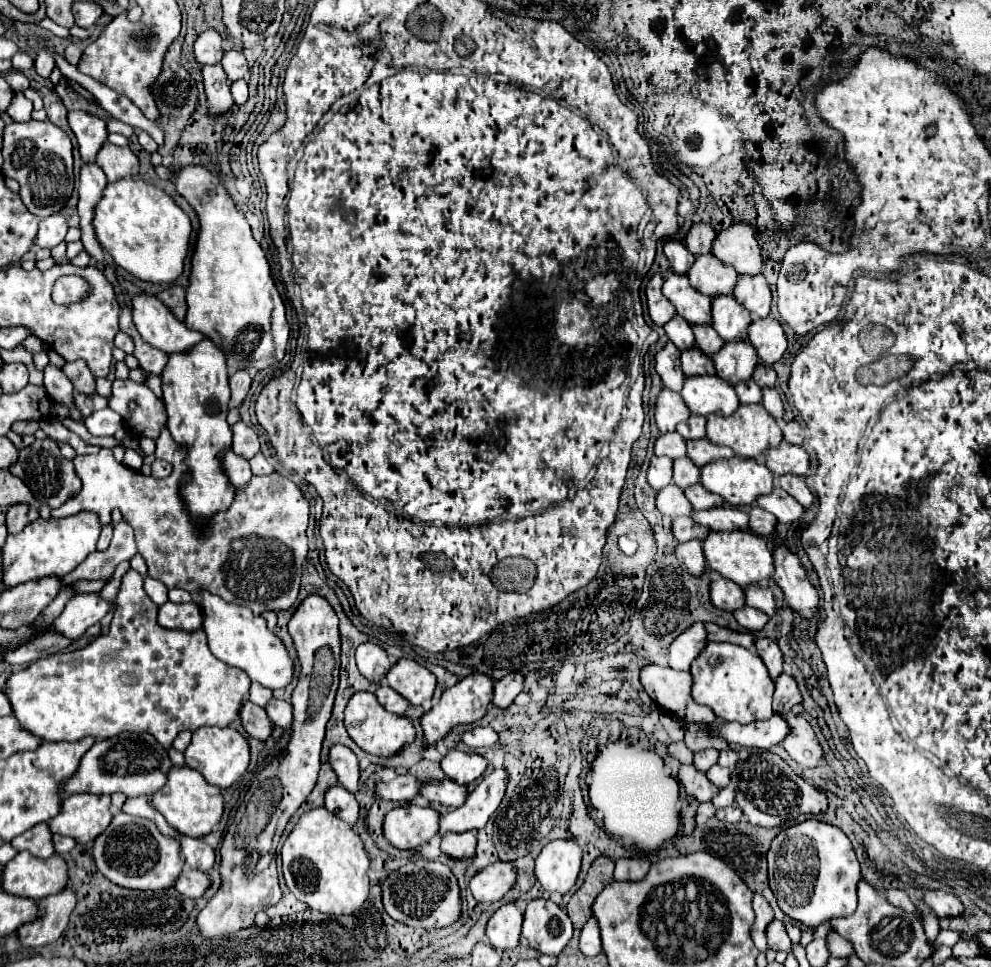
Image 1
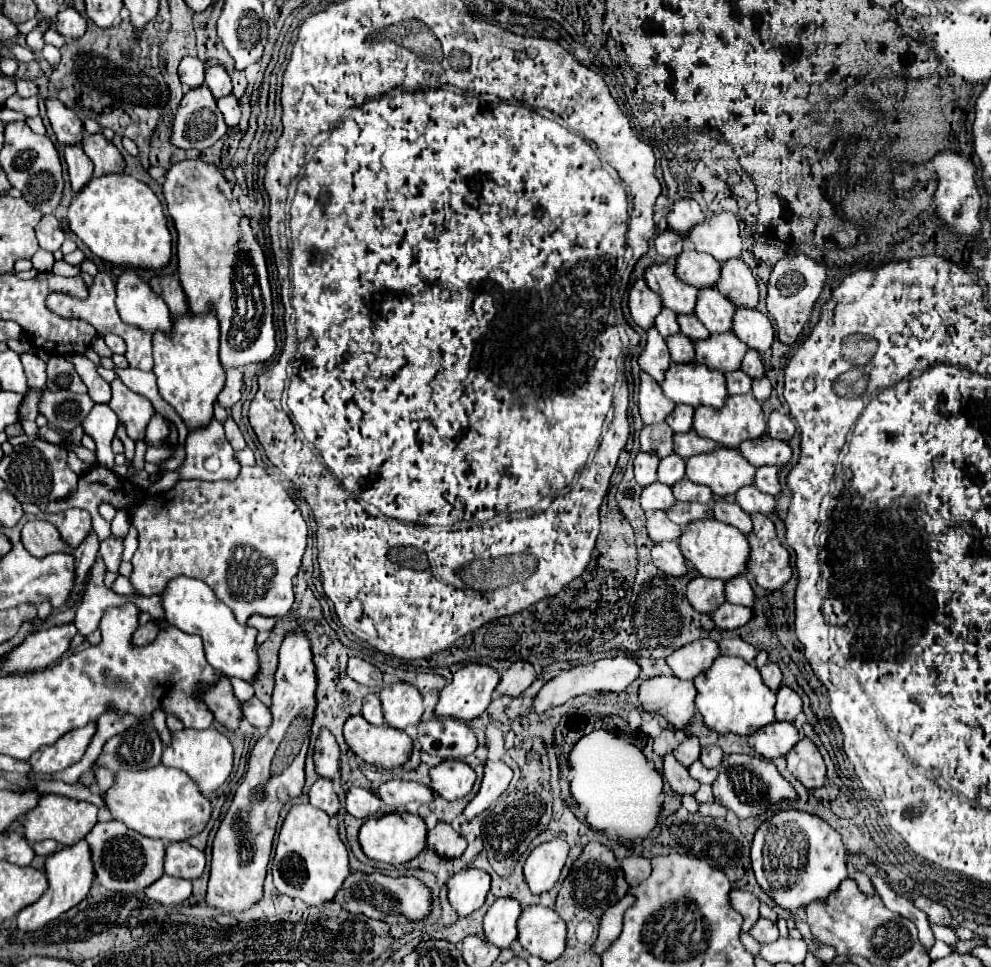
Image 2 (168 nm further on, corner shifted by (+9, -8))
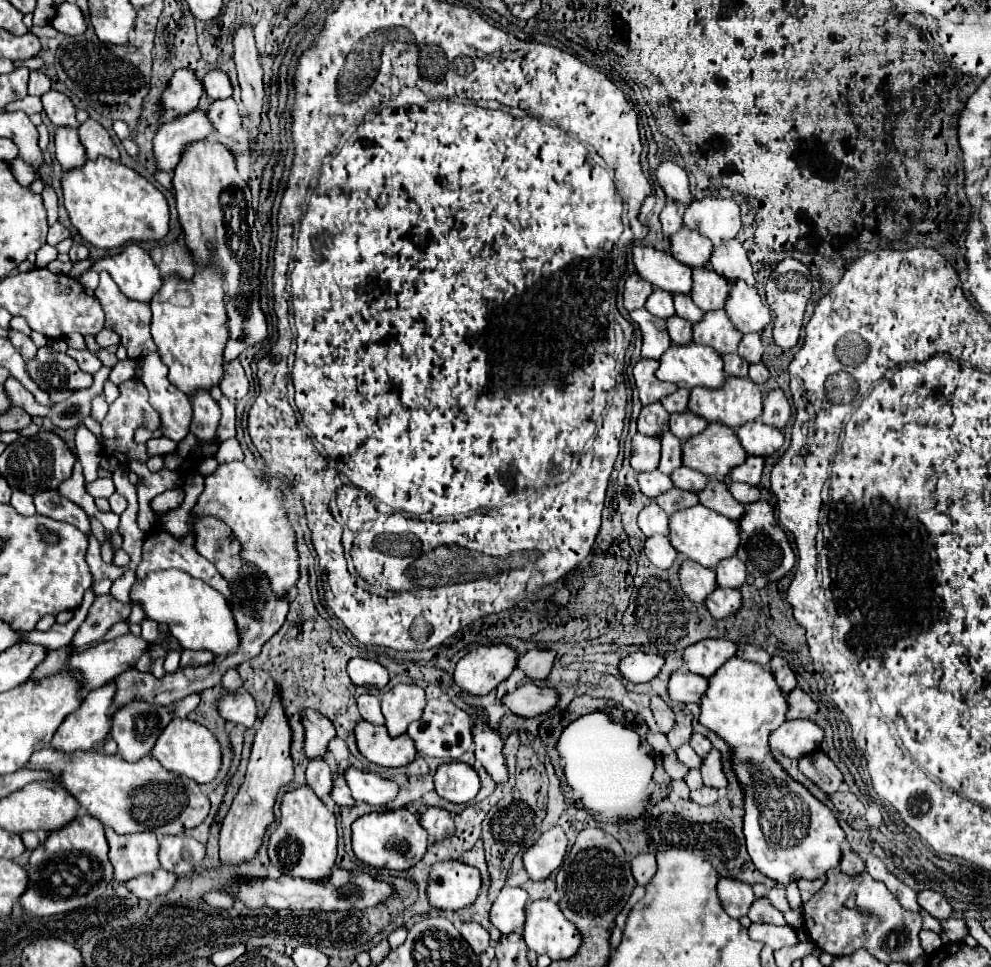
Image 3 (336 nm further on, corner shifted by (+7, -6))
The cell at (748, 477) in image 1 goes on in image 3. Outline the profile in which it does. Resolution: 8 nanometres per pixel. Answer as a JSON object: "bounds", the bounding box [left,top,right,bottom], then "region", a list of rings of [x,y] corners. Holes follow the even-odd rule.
{"bounds":[682,425,746,479],"region":[[[708,425],[706,433],[692,437],[682,447],[682,465],[712,479],[730,477],[732,469],[746,461],[736,433],[726,425]]]}

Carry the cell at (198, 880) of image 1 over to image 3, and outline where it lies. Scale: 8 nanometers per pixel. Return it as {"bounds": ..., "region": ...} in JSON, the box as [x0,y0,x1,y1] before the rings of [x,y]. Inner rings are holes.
{"bounds":[126,869,178,901],"region":[[[158,869],[158,873],[152,873],[152,875],[146,875],[146,877],[138,877],[134,881],[128,881],[126,885],[136,897],[152,901],[152,899],[172,891],[176,881],[178,881],[178,875],[174,875],[174,873],[166,871],[166,869]]]}

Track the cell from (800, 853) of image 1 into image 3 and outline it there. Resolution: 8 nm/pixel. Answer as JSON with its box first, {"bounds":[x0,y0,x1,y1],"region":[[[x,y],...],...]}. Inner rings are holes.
{"bounds":[700,657,844,887],"region":[[[732,657],[728,659],[710,679],[708,691],[702,695],[700,703],[700,723],[720,735],[732,749],[734,749],[734,769],[738,779],[744,785],[744,795],[746,795],[746,815],[744,815],[744,835],[746,835],[746,847],[748,855],[752,857],[756,869],[776,881],[780,887],[790,885],[794,879],[822,879],[830,869],[836,869],[840,865],[842,857],[842,841],[844,841],[844,831],[840,829],[834,813],[822,805],[816,797],[808,793],[800,783],[796,783],[792,777],[788,777],[780,765],[774,761],[770,747],[768,747],[768,735],[778,729],[786,721],[786,697],[780,693],[774,675],[770,673],[768,667]]]}

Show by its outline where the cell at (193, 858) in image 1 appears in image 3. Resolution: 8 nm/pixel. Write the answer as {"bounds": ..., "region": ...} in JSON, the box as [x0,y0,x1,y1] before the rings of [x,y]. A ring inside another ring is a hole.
{"bounds":[160,835,206,877],"region":[[[168,835],[160,839],[160,863],[166,871],[180,877],[192,875],[202,867],[206,857],[206,847],[186,835]]]}

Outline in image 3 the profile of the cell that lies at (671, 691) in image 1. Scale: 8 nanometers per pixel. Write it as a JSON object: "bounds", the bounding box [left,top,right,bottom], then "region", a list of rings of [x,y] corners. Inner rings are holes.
{"bounds":[668,671,708,703],"region":[[[676,671],[668,683],[668,695],[678,703],[698,703],[708,689],[708,679],[690,671]]]}

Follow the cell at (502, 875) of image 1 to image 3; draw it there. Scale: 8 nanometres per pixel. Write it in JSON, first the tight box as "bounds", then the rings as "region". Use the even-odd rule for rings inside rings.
{"bounds":[428,861,482,909],"region":[[[442,861],[434,865],[428,881],[428,901],[436,909],[462,909],[476,901],[482,887],[482,875],[476,867],[460,861]]]}

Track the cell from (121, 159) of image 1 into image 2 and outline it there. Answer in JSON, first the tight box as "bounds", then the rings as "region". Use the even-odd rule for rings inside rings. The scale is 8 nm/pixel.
{"bounds":[82,135,124,177],"region":[[[86,135],[82,139],[82,149],[84,153],[92,159],[94,163],[94,177],[102,177],[108,173],[122,173],[124,171],[124,159],[120,151],[102,135]]]}

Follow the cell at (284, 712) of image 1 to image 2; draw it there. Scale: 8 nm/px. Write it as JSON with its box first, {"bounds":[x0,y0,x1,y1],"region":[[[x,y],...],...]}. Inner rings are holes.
{"bounds":[240,697,272,727],"region":[[[256,697],[240,703],[240,711],[242,711],[242,717],[250,721],[254,727],[268,727],[272,723],[270,709],[264,703],[260,703]]]}

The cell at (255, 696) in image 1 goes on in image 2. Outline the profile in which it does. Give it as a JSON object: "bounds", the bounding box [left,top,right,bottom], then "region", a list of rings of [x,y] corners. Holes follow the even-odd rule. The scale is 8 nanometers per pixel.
{"bounds":[230,677,254,701],"region":[[[232,677],[230,681],[232,681],[232,687],[234,687],[234,695],[236,695],[240,701],[248,701],[248,699],[254,695],[254,687],[252,687],[248,681],[236,679],[236,677]]]}

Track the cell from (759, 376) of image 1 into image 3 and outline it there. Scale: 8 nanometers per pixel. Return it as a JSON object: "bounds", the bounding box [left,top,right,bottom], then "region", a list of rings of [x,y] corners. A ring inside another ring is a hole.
{"bounds":[738,333,762,363],"region":[[[748,333],[742,337],[740,345],[738,345],[738,355],[742,359],[746,359],[748,363],[760,363],[762,361],[762,341],[760,335],[756,333]]]}

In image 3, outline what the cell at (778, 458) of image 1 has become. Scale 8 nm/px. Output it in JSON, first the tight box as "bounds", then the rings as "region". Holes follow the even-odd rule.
{"bounds":[736,421,784,457],"region":[[[752,421],[736,431],[738,439],[748,455],[770,457],[784,445],[784,435],[780,429],[764,425],[762,421]]]}

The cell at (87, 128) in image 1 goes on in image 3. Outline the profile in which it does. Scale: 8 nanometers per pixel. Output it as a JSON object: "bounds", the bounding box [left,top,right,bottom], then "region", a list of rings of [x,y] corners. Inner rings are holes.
{"bounds":[42,91,80,129],"region":[[[48,91],[42,95],[42,105],[44,111],[48,115],[48,119],[56,125],[56,127],[72,127],[78,129],[80,123],[76,121],[76,107],[72,105],[72,101],[60,93],[60,91]]]}

